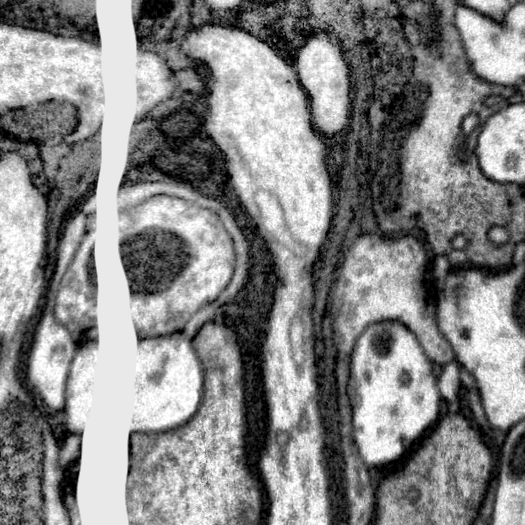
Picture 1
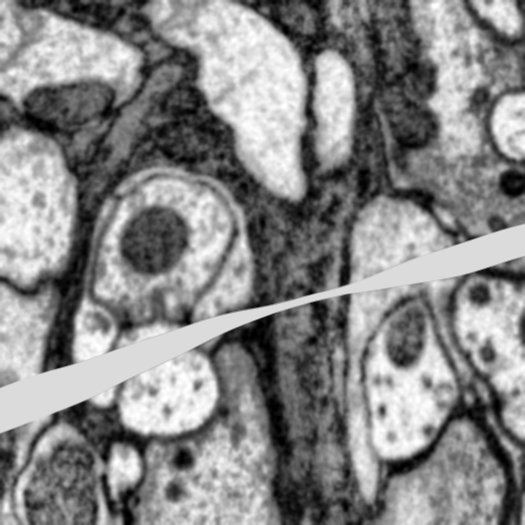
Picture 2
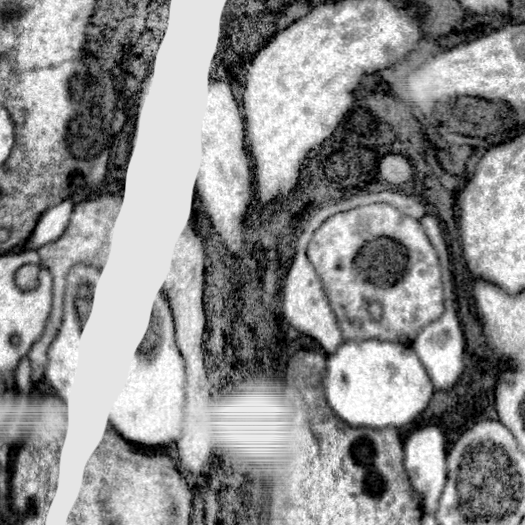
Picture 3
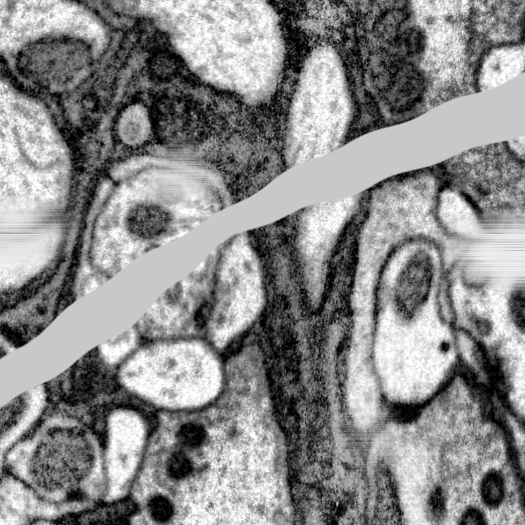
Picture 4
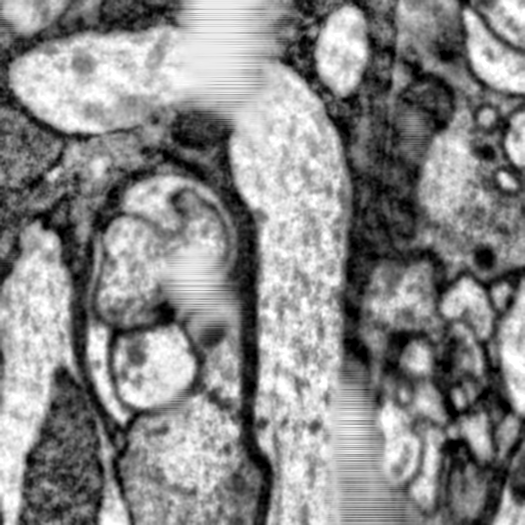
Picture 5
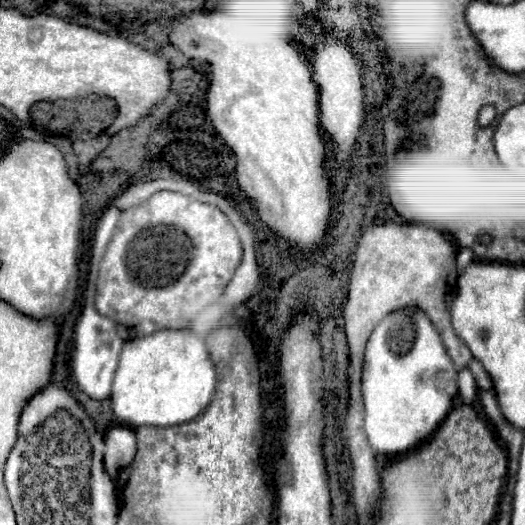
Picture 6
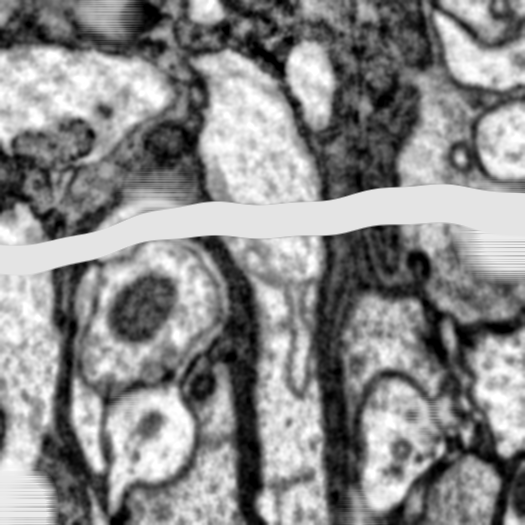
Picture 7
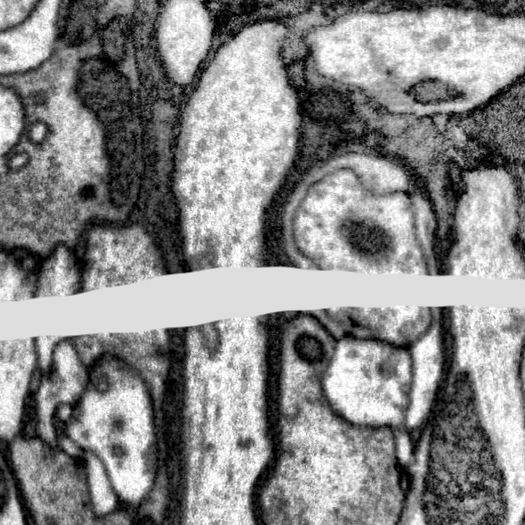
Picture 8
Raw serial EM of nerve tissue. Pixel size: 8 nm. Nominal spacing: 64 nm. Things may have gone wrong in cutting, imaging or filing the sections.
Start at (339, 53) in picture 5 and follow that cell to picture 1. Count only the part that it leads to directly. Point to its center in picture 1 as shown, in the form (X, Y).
(324, 75)

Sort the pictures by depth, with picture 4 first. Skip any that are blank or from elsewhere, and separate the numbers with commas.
4, 3, 2, 6, 1, 7, 8, 5

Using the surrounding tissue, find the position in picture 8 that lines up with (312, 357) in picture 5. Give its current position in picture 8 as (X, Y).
(212, 382)

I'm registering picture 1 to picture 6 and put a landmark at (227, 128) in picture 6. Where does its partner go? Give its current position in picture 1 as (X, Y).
(221, 134)

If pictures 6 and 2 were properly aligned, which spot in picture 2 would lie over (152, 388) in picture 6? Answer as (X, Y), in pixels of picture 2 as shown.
(156, 401)

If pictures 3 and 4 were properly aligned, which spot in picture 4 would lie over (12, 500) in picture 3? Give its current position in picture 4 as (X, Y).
(512, 480)

